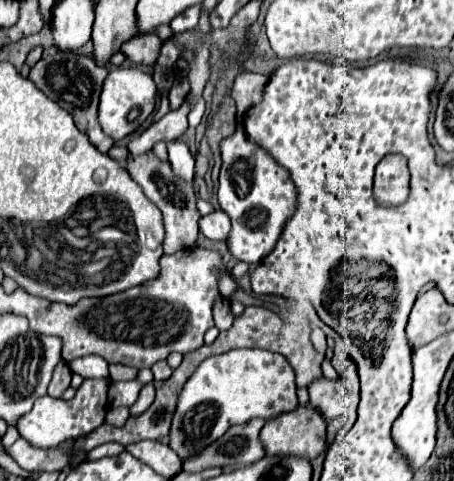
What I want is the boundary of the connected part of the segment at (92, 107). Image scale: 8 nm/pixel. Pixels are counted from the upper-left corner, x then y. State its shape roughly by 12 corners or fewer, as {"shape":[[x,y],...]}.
{"shape":[[62,52],[42,58],[28,78],[74,116],[100,152],[112,140],[98,122],[108,68]]}

